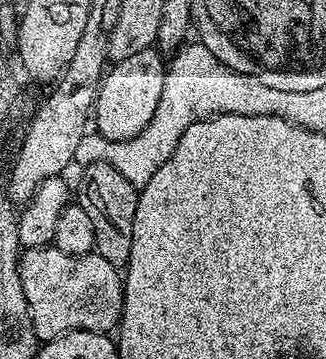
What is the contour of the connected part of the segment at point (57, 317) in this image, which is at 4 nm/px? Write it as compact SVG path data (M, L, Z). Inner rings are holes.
M53 247L28 249L21 254L19 273L31 325L39 342L54 341L65 333L81 329L105 334L117 330L122 320L124 277L119 266L108 263L99 253L73 257Z

